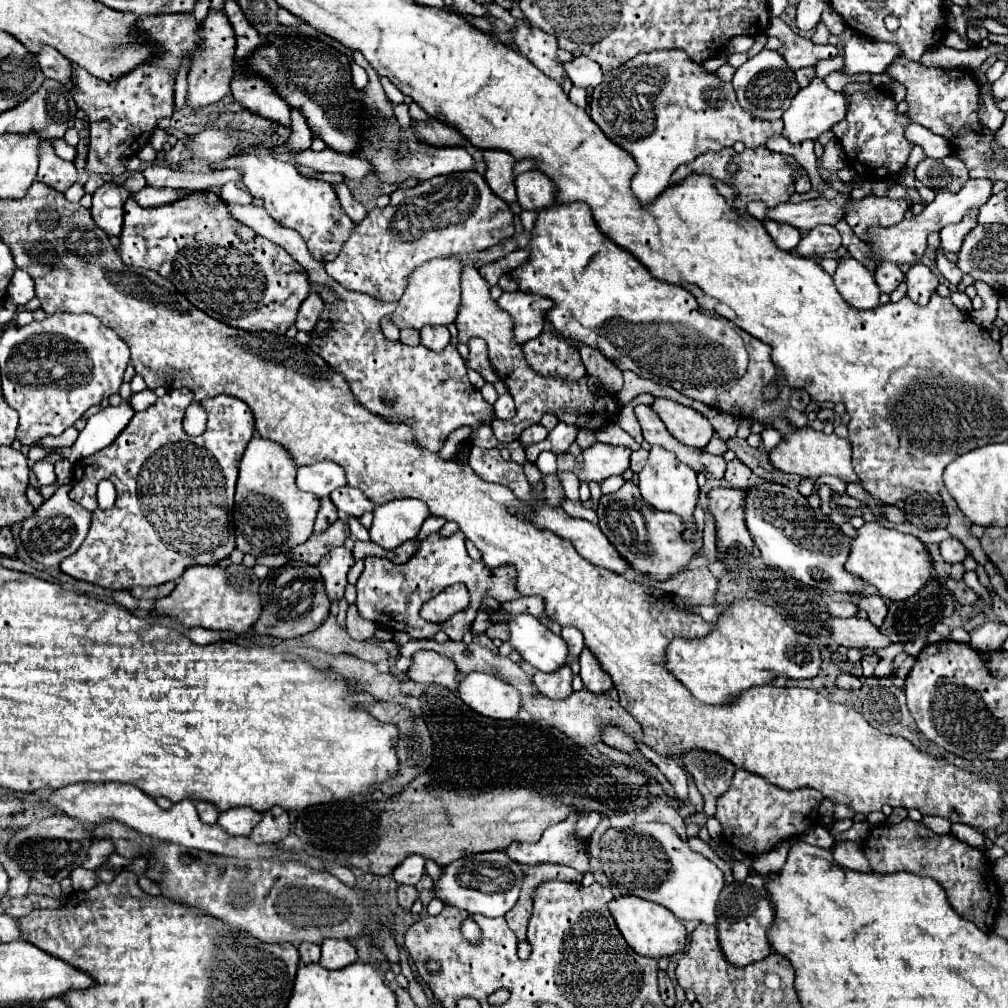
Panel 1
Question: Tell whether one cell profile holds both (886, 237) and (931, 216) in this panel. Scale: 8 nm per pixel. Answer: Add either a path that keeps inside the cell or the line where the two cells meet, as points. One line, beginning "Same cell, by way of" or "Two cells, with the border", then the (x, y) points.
Same cell, by way of (901, 237)

